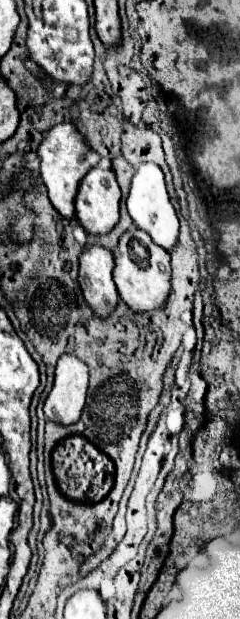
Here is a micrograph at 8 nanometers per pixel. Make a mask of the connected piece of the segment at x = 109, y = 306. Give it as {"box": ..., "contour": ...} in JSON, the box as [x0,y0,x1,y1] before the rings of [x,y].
{"box":[80,245,118,317],"contour":[[[102,245],[86,247],[80,255],[80,287],[86,303],[98,317],[106,317],[118,303],[118,291],[112,277],[114,257]]]}

